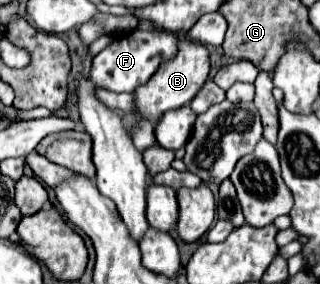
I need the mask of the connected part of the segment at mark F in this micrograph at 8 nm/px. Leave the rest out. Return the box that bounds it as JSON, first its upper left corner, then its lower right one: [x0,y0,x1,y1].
[91,30,179,92]

